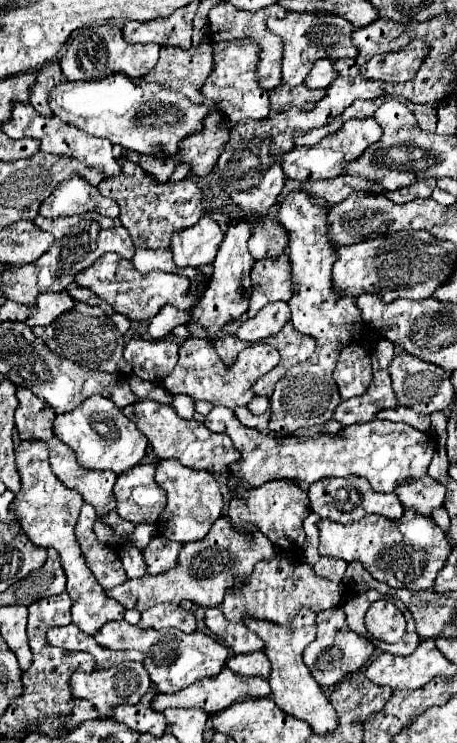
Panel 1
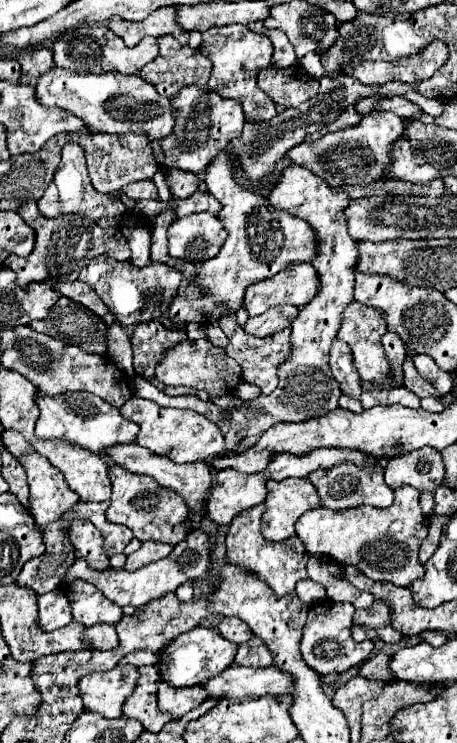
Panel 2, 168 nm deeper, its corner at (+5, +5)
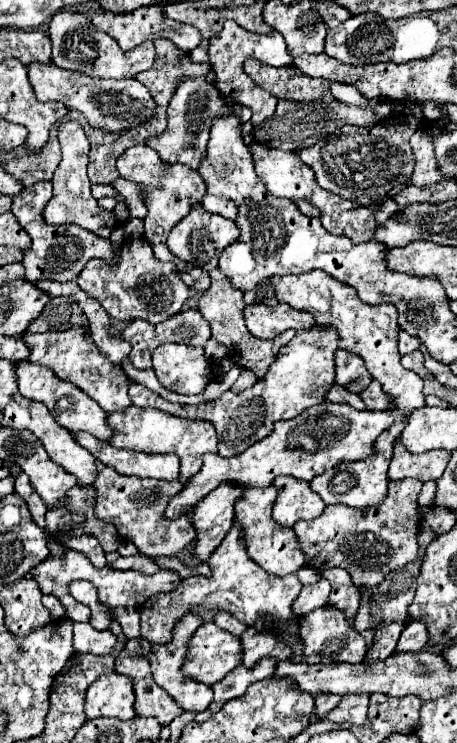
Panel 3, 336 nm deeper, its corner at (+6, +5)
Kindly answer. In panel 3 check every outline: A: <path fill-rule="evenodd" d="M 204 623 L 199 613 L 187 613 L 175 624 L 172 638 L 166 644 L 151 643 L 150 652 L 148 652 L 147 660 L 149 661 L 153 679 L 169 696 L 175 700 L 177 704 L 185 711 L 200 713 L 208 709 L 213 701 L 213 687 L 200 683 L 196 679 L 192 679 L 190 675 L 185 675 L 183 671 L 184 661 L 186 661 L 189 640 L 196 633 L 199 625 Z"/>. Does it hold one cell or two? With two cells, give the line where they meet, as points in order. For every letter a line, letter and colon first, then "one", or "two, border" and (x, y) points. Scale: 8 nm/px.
A: one

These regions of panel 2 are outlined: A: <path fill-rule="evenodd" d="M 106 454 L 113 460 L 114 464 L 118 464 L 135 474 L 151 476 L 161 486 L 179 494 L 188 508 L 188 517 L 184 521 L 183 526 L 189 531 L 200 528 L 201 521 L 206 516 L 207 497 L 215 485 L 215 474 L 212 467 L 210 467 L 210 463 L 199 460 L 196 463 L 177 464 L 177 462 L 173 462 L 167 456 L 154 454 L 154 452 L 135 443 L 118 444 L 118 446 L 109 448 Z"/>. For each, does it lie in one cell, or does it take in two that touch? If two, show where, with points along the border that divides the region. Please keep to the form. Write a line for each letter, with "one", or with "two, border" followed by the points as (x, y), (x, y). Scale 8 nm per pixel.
A: one

